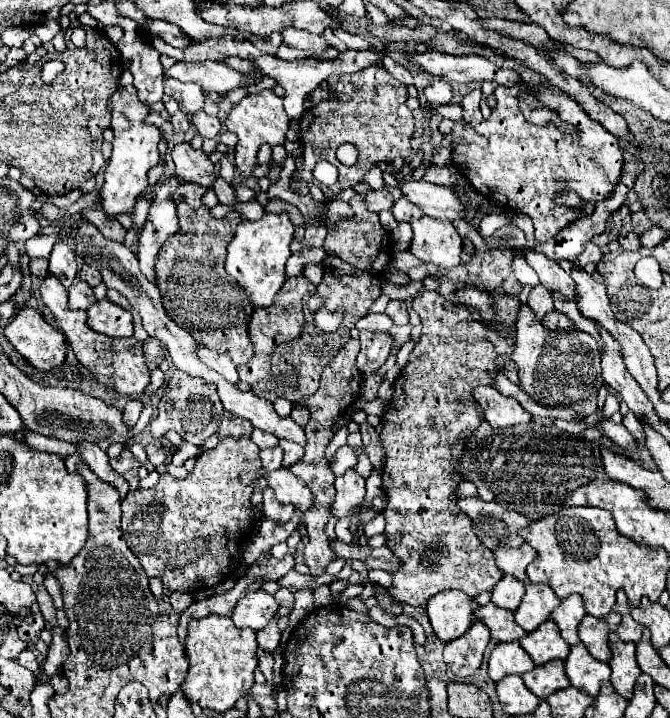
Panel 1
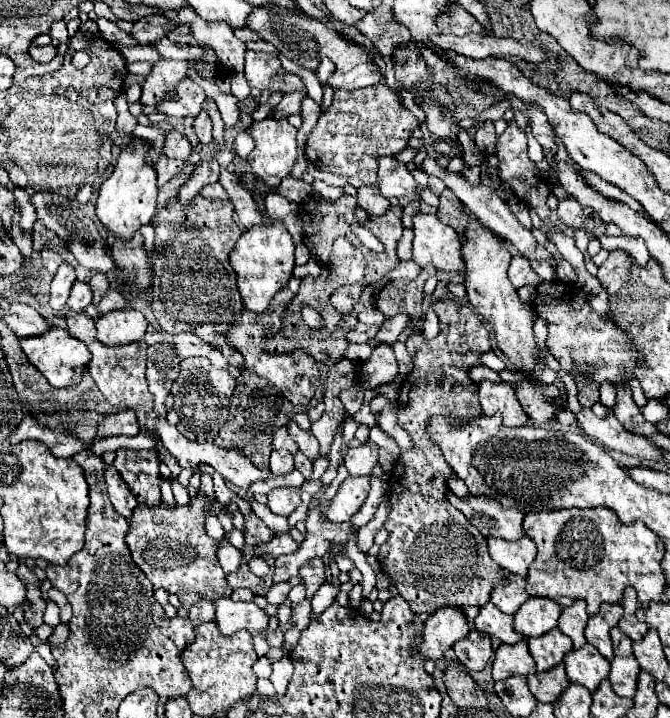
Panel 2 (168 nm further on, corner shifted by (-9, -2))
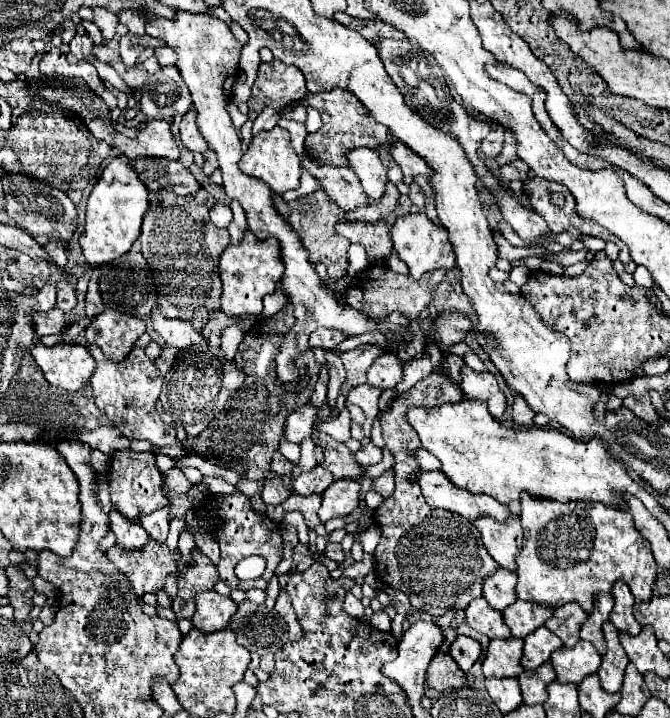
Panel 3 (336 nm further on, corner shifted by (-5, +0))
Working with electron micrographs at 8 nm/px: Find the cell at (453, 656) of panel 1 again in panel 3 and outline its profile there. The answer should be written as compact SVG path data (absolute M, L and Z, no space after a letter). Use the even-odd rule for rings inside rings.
M457 636L449 648L449 654L453 656L453 660L459 664L463 672L469 672L469 668L481 656L481 644L471 636Z

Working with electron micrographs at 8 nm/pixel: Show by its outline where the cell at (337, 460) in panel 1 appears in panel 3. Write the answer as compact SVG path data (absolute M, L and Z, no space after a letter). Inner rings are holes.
M369 442L369 444L363 446L359 452L355 452L355 460L357 460L357 464L361 464L361 466L377 464L377 462L381 462L381 448L377 448L373 442Z

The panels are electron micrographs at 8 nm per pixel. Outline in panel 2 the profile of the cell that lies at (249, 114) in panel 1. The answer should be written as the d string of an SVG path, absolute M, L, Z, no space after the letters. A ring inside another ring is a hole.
M267 116L261 122L253 122L253 126L247 130L253 140L255 140L255 150L247 156L247 164L251 168L251 172L257 176L259 182L263 182L265 186L273 188L279 186L283 178L291 176L291 168L297 162L297 128L293 128L287 118L275 120L271 116Z

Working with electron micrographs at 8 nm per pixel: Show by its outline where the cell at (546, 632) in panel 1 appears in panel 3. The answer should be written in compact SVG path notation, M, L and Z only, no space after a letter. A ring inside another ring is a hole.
M541 626L537 632L529 634L529 638L525 638L521 664L525 666L525 670L537 670L541 664L545 664L549 660L551 652L561 646L563 646L561 638L557 638L553 632L549 632L545 626Z

